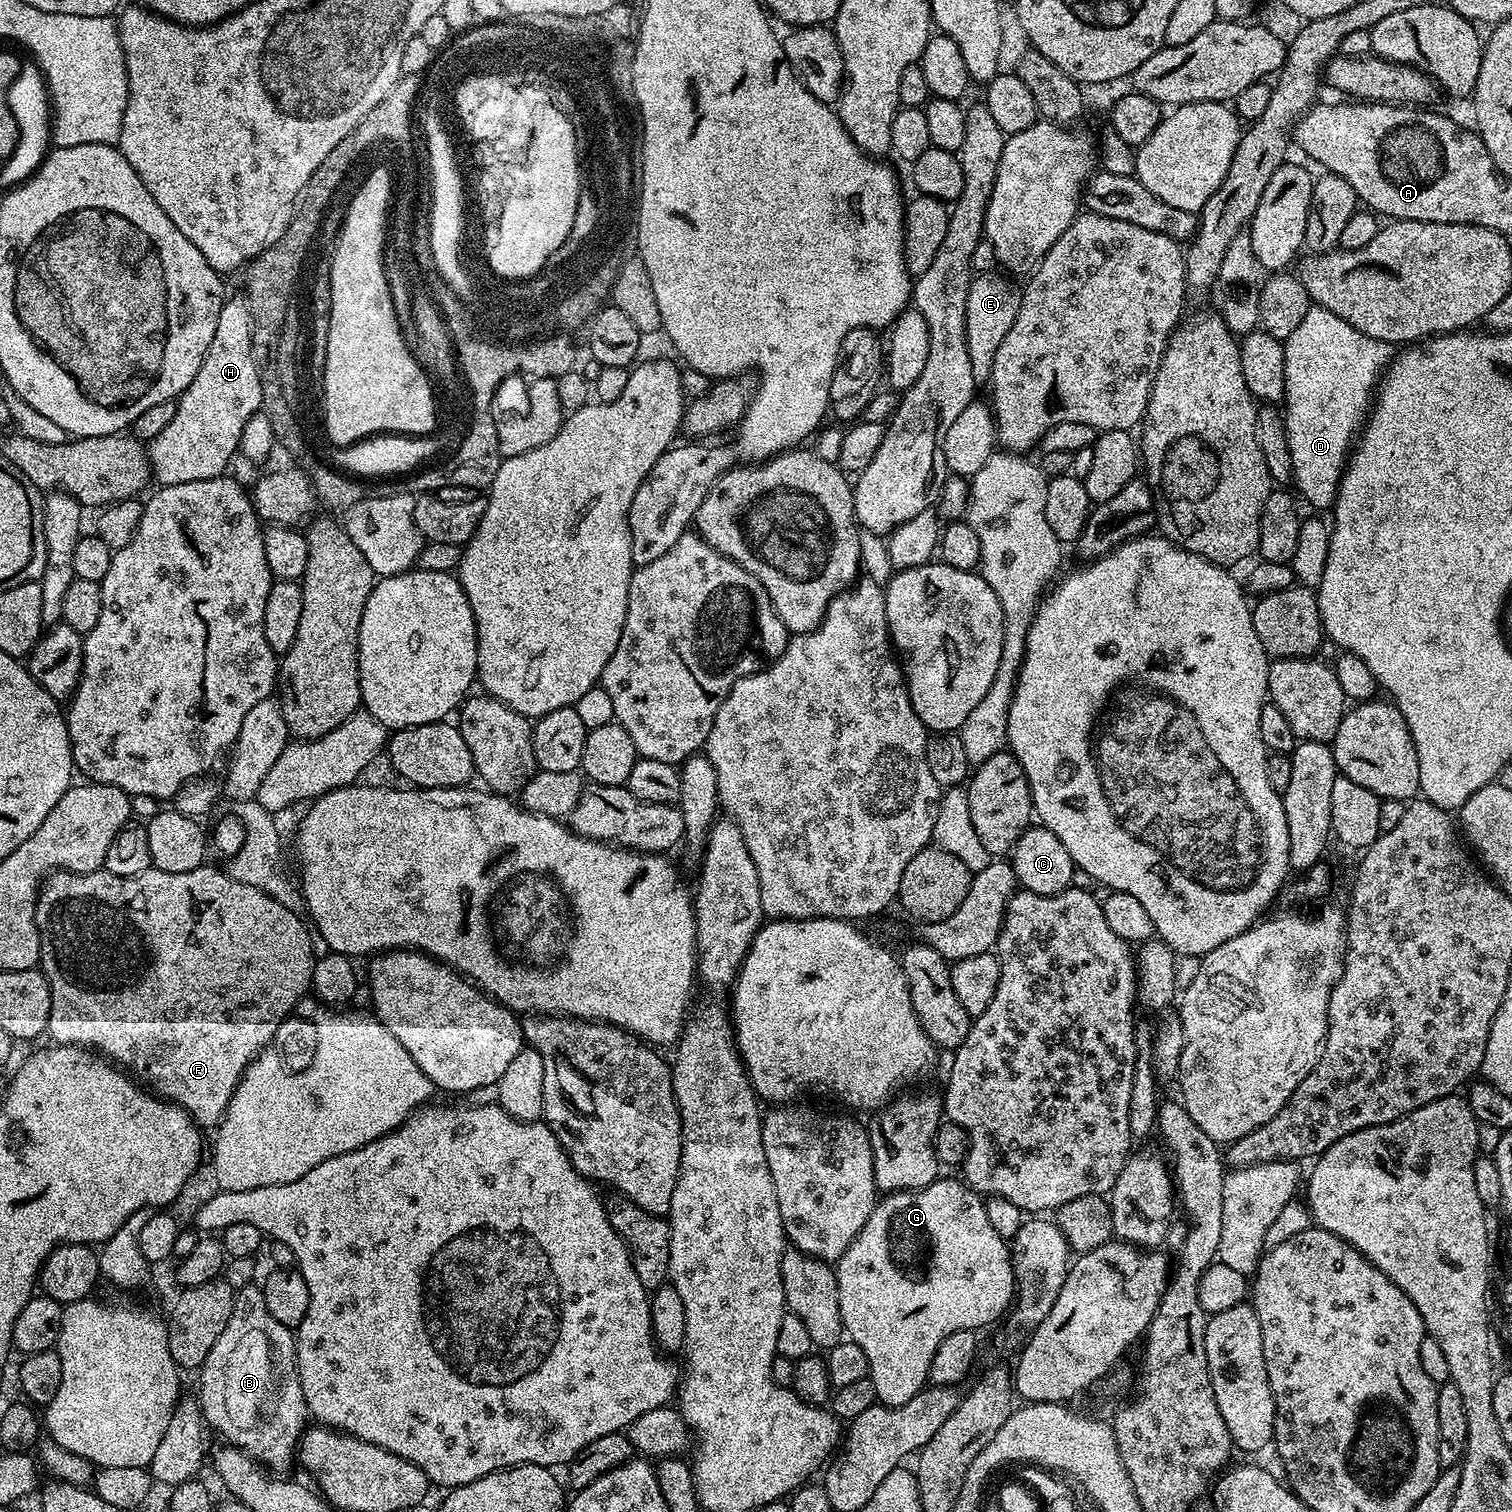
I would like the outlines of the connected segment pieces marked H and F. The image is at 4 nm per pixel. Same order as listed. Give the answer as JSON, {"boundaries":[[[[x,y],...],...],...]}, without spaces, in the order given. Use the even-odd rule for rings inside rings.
{"boundaries":[[[[229,295],[220,308],[212,345],[204,355],[204,361],[194,382],[190,382],[188,389],[180,393],[176,403],[176,413],[170,420],[170,426],[166,426],[166,430],[162,430],[158,438],[147,441],[148,463],[152,465],[155,483],[160,486],[181,484],[225,475],[229,471],[228,463],[231,462],[232,455],[236,456],[240,451],[240,439],[246,424],[252,415],[261,411],[263,402],[262,381],[258,374],[258,366],[254,366],[248,307],[243,295]]],[[[211,866],[195,868],[188,874],[166,874],[151,867],[137,876],[115,876],[103,870],[71,871],[53,871],[45,879],[36,902],[36,925],[42,934],[38,967],[50,986],[47,1039],[52,1039],[49,1041],[56,1044],[75,1044],[95,1050],[161,1100],[185,1108],[197,1125],[219,1125],[242,1074],[248,1069],[248,1063],[273,1043],[279,1024],[291,1017],[297,1011],[300,1001],[309,995],[312,971],[318,956],[317,953],[312,953],[313,933],[305,917],[291,913],[286,906],[282,906],[262,890],[234,881],[227,871],[220,869],[219,872]]]]}

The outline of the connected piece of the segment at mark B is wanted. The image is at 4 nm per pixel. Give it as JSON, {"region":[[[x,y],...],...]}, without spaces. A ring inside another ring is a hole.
{"region":[[[253,1282],[245,1288],[235,1289],[230,1322],[226,1322],[226,1330],[218,1334],[218,1342],[214,1342],[210,1354],[206,1354],[206,1362],[200,1365],[198,1375],[200,1414],[205,1425],[211,1431],[213,1428],[223,1443],[241,1448],[247,1456],[273,1473],[287,1473],[287,1468],[297,1459],[300,1438],[306,1431],[310,1417],[296,1373],[296,1338],[293,1329],[282,1326],[282,1322],[278,1322],[278,1318],[266,1310],[264,1290],[259,1283]]]}

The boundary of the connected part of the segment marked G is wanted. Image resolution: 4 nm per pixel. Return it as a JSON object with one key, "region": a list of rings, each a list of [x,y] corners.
{"region":[[[938,1178],[930,1186],[918,1190],[890,1192],[881,1195],[876,1201],[870,1218],[866,1218],[866,1226],[862,1226],[862,1230],[856,1235],[854,1242],[850,1242],[848,1249],[840,1255],[839,1260],[835,1261],[834,1264],[844,1331],[847,1339],[853,1340],[858,1346],[862,1346],[868,1363],[867,1379],[872,1381],[877,1401],[888,1408],[897,1408],[910,1402],[910,1398],[917,1396],[926,1387],[930,1380],[930,1366],[934,1362],[936,1348],[942,1346],[942,1342],[946,1338],[950,1338],[950,1334],[981,1330],[980,1328],[994,1323],[996,1319],[999,1321],[1009,1311],[1014,1300],[1016,1279],[1012,1273],[1012,1253],[1006,1241],[994,1231],[994,1226],[990,1226],[990,1218],[986,1218],[985,1197],[968,1187],[963,1179],[944,1179]]]}

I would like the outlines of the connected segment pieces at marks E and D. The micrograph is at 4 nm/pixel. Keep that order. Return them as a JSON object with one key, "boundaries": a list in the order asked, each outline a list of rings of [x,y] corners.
{"boundaries":[[[[999,271],[982,272],[973,275],[966,300],[967,350],[970,354],[972,373],[979,383],[987,383],[991,377],[994,354],[1002,338],[1017,320],[1023,296],[1021,287],[1010,281]]],[[[1315,306],[1306,310],[1306,318],[1283,345],[1286,386],[1282,412],[1293,463],[1292,480],[1295,491],[1304,495],[1306,503],[1328,510],[1336,503],[1340,477],[1374,393],[1394,359],[1394,348],[1378,338],[1370,338],[1370,334],[1362,334],[1362,330],[1354,330],[1338,314]]]]}

